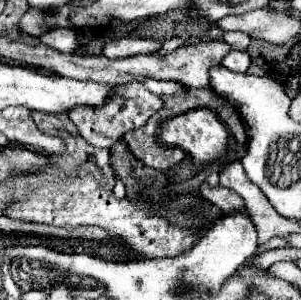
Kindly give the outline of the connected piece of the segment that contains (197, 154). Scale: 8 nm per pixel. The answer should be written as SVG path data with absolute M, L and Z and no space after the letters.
M193 109L193 111L185 111L181 115L165 119L159 127L157 139L159 139L159 143L163 143L167 147L179 147L179 149L191 153L195 163L203 163L203 161L209 163L209 161L219 161L219 157L225 155L229 133L213 111Z

